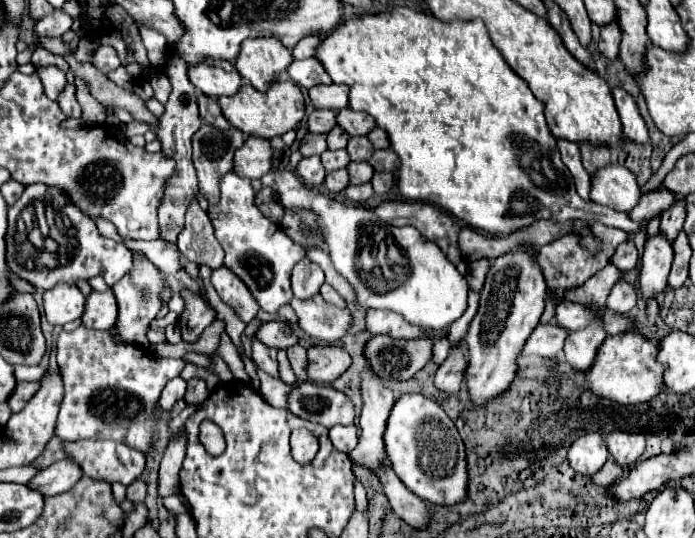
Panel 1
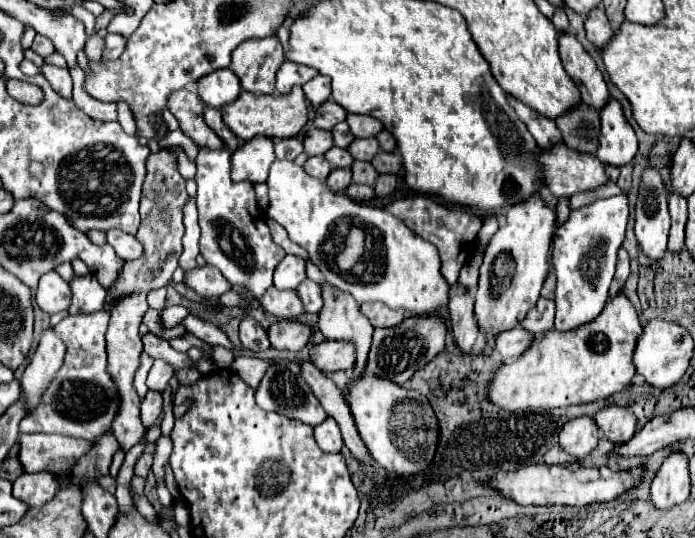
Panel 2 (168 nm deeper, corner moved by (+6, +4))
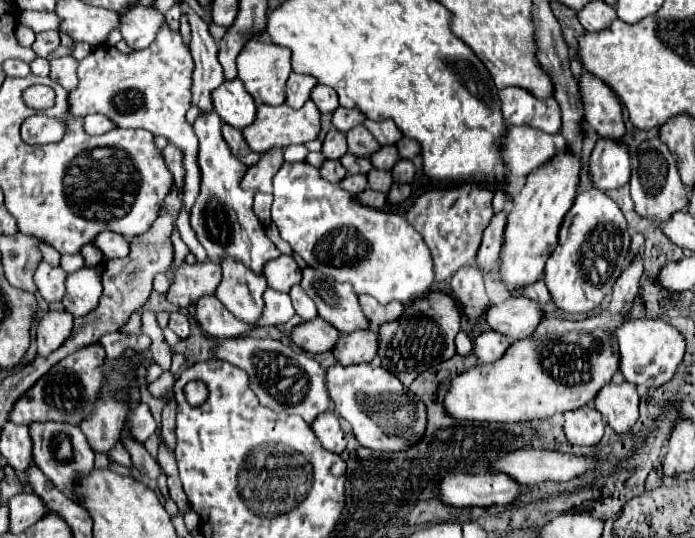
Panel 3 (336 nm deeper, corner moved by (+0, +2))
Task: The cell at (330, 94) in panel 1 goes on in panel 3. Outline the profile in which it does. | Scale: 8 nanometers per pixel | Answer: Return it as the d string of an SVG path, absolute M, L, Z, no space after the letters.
M316 85L310 93L310 99L316 103L320 113L332 113L338 109L338 95L332 87L326 85Z

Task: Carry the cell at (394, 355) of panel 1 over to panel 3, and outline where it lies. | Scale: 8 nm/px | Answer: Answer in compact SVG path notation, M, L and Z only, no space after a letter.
M430 291L426 297L412 303L402 313L402 319L394 323L384 323L380 333L380 349L378 359L380 365L396 375L406 387L426 369L450 359L456 353L454 337L460 331L460 307L458 303L440 291Z

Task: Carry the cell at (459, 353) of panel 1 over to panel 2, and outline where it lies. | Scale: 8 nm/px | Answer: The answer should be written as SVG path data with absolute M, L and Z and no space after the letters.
M452 287L450 289L452 297L448 303L448 313L450 313L450 329L452 335L456 339L456 347L462 353L470 353L476 337L478 337L478 325L474 319L474 297L460 289L460 287Z

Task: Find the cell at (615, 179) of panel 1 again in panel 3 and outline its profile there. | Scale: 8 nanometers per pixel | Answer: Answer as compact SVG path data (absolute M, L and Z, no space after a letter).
M508 125L508 135L502 141L502 161L508 173L516 177L526 177L562 151L566 151L562 135L548 135L534 127Z

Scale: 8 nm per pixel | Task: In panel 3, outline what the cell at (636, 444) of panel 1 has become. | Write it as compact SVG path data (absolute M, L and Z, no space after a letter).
M606 383L594 403L616 433L628 433L638 419L638 391L634 383Z

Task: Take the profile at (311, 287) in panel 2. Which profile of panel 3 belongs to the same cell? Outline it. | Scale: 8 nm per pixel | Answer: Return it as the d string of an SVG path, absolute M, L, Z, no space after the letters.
M294 285L292 289L290 289L290 299L292 299L292 303L294 303L294 309L296 309L296 315L300 315L304 321L310 321L310 319L314 319L316 315L318 315L318 311L316 311L316 305L314 305L314 301L302 291L302 287L300 285Z

